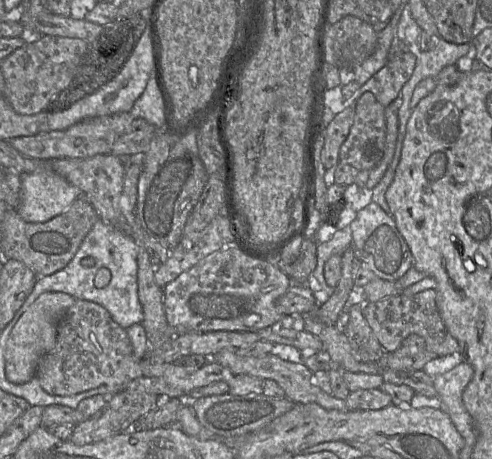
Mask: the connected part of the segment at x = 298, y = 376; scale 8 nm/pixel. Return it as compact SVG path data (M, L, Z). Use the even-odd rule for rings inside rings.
M224 349L211 358L234 374L244 374L260 378L262 380L273 380L284 390L287 399L295 404L316 403L327 410L345 412L349 410L344 400L338 399L322 391L313 381L313 373L303 363L292 363L282 360L275 354L267 354L261 357L243 357L236 354L233 349Z

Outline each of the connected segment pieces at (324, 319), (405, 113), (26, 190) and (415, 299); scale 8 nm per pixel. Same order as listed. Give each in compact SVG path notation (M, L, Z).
M352 243L351 247L343 251L341 258L341 278L329 299L316 308L317 320L329 326L335 325L339 314L342 312L343 306L349 297L352 287L354 286L352 277L354 251Z
M437 36L434 49L421 51L416 56L416 65L410 79L401 89L403 102L398 110L398 136L396 146L402 146L406 134L406 126L412 114L410 102L416 85L423 79L435 77L443 68L455 65L470 49L471 43L454 44Z
M51 169L20 175L21 200L17 213L27 222L42 223L63 214L81 190Z
M427 289L412 296L400 293L377 302L363 305L362 315L373 331L380 345L387 351L397 350L410 334L421 336L428 349L437 357L460 352L458 341L448 332L436 306L436 289Z

